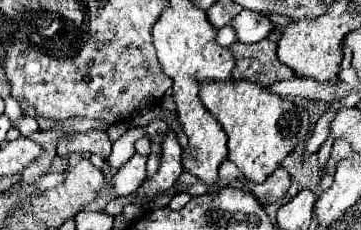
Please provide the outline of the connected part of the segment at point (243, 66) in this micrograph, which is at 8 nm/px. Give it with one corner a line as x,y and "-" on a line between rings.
275,29
267,39
255,45
243,45
239,41
233,43
231,51
237,59
237,65
233,69
233,79
259,83
263,87
269,87
271,83
277,83
283,79
293,79
295,73
277,59
279,37
281,37
281,31

